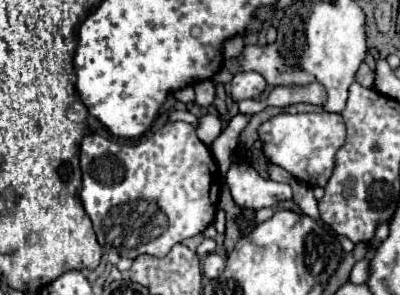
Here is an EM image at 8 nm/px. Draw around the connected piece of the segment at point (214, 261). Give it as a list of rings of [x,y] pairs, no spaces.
[[[209,253],[205,257],[205,263],[203,263],[203,273],[205,273],[205,277],[215,279],[215,277],[219,277],[223,273],[223,267],[225,267],[223,257],[219,253]]]

